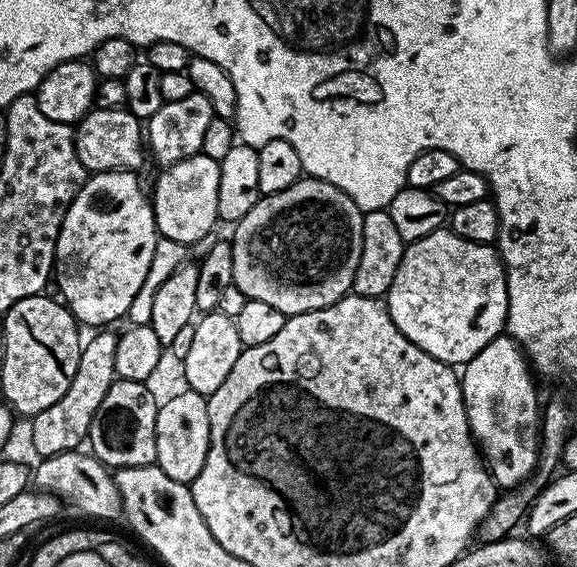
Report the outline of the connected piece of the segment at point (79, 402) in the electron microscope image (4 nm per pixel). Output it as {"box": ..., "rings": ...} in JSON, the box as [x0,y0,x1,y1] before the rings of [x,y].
{"box":[31,329,117,458],"rings":[[[108,329],[97,332],[100,334],[83,344],[79,366],[76,367],[68,391],[52,406],[31,418],[33,443],[39,458],[75,452],[81,446],[79,444],[87,440],[96,410],[108,393],[108,387],[116,380],[114,367],[117,334],[110,332]]]}

